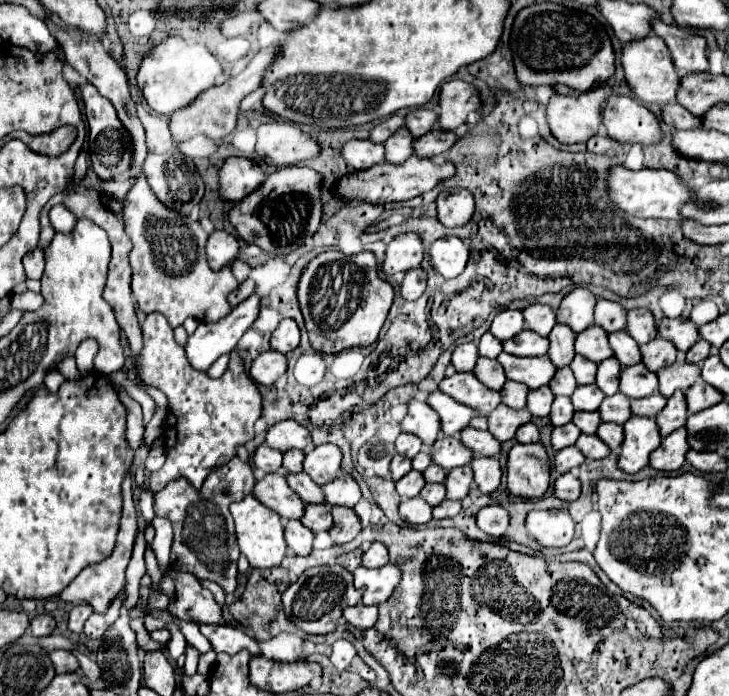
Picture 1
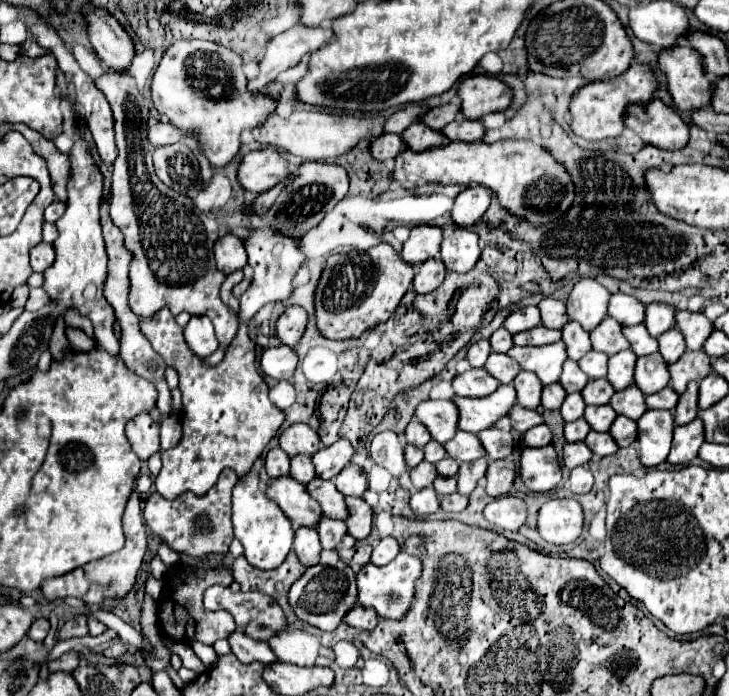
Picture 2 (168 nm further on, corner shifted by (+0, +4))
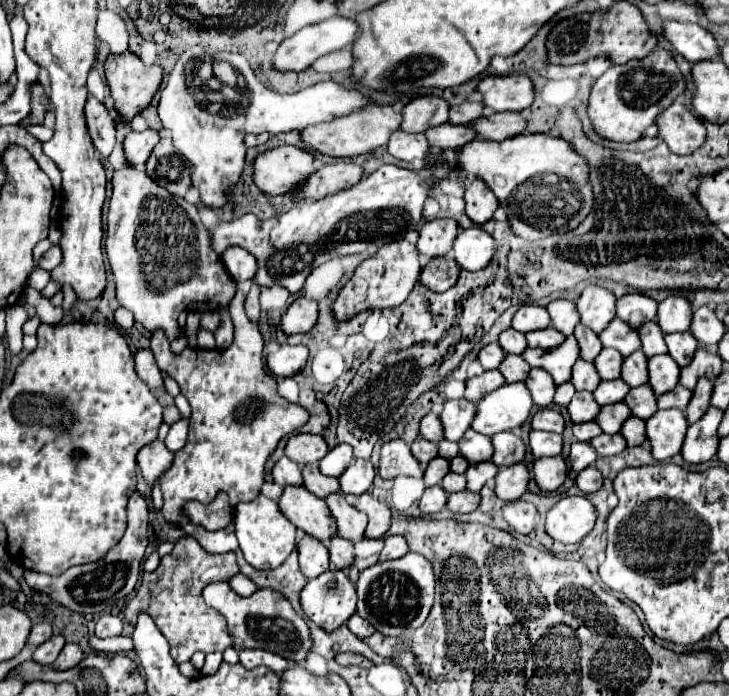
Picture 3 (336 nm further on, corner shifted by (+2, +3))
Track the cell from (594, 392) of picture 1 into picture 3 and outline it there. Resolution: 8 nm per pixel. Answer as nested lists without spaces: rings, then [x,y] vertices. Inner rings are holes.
[[[615,379],[615,381],[601,381],[599,387],[593,391],[593,397],[599,405],[609,405],[609,403],[623,401],[627,393],[629,393],[629,385],[625,387],[621,379]]]

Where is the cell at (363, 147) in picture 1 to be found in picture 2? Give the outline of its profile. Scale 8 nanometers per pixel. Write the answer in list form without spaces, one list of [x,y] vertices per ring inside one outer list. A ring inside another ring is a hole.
[[[383,134],[371,142],[371,154],[373,154],[373,158],[377,158],[381,162],[395,160],[405,150],[409,150],[409,148],[399,134]]]

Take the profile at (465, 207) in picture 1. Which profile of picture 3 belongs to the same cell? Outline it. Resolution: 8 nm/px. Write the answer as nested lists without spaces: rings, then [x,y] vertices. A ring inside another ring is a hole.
[[[473,181],[469,183],[467,191],[465,191],[465,213],[467,217],[477,223],[483,225],[485,221],[489,221],[493,217],[493,211],[497,209],[497,197],[487,189],[487,185],[483,181]]]

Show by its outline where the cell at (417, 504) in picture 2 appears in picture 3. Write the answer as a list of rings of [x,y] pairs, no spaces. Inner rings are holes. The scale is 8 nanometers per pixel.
[[[433,485],[433,487],[427,487],[421,501],[419,501],[419,509],[421,513],[437,513],[445,507],[447,503],[447,493],[439,487],[439,485]]]

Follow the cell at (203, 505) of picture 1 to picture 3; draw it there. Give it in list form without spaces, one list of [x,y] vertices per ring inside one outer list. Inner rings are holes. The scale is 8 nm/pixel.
[[[221,491],[221,493],[217,493],[217,497],[213,499],[213,503],[209,503],[209,505],[203,505],[199,501],[185,503],[183,515],[189,519],[191,525],[203,527],[207,531],[225,529],[231,523],[231,503],[229,503],[229,495],[225,495]]]

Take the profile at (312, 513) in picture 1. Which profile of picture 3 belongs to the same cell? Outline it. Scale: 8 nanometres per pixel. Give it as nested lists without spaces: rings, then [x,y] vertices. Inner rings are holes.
[[[335,535],[333,541],[329,541],[329,555],[331,555],[331,563],[337,569],[345,569],[353,563],[353,543]]]

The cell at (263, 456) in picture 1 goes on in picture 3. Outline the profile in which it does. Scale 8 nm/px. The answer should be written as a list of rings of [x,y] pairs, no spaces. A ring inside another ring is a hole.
[[[285,455],[273,465],[271,475],[273,475],[273,481],[275,481],[277,485],[281,485],[281,487],[287,487],[287,485],[301,485],[301,483],[303,483],[299,465],[293,463],[291,459],[287,459]]]

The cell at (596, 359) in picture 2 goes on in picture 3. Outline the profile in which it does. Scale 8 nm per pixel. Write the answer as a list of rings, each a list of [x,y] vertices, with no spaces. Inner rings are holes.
[[[603,349],[597,359],[593,361],[593,365],[597,367],[597,373],[601,379],[619,379],[621,373],[621,353],[613,351],[613,349]]]

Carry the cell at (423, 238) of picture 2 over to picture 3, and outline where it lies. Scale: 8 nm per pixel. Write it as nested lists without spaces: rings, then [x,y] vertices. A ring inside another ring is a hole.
[[[433,219],[427,221],[419,229],[419,239],[415,243],[419,255],[431,259],[431,257],[443,257],[451,251],[453,239],[457,235],[457,221],[453,219]]]

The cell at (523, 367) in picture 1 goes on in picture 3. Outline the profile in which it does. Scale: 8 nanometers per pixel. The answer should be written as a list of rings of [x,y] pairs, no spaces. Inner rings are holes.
[[[567,337],[561,347],[555,347],[553,351],[545,349],[525,349],[521,355],[531,367],[541,367],[545,369],[555,385],[561,385],[571,379],[571,367],[579,359],[579,347],[575,337]]]

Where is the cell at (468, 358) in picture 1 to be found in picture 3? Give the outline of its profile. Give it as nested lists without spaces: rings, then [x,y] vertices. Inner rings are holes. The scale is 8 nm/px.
[[[489,343],[479,351],[477,361],[481,363],[483,369],[497,369],[503,357],[505,357],[505,351],[497,343]]]

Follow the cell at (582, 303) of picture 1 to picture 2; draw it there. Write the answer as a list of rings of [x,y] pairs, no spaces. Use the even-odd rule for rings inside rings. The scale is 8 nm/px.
[[[581,278],[567,300],[567,314],[579,322],[587,332],[597,328],[607,316],[607,302],[611,292],[593,278]]]

